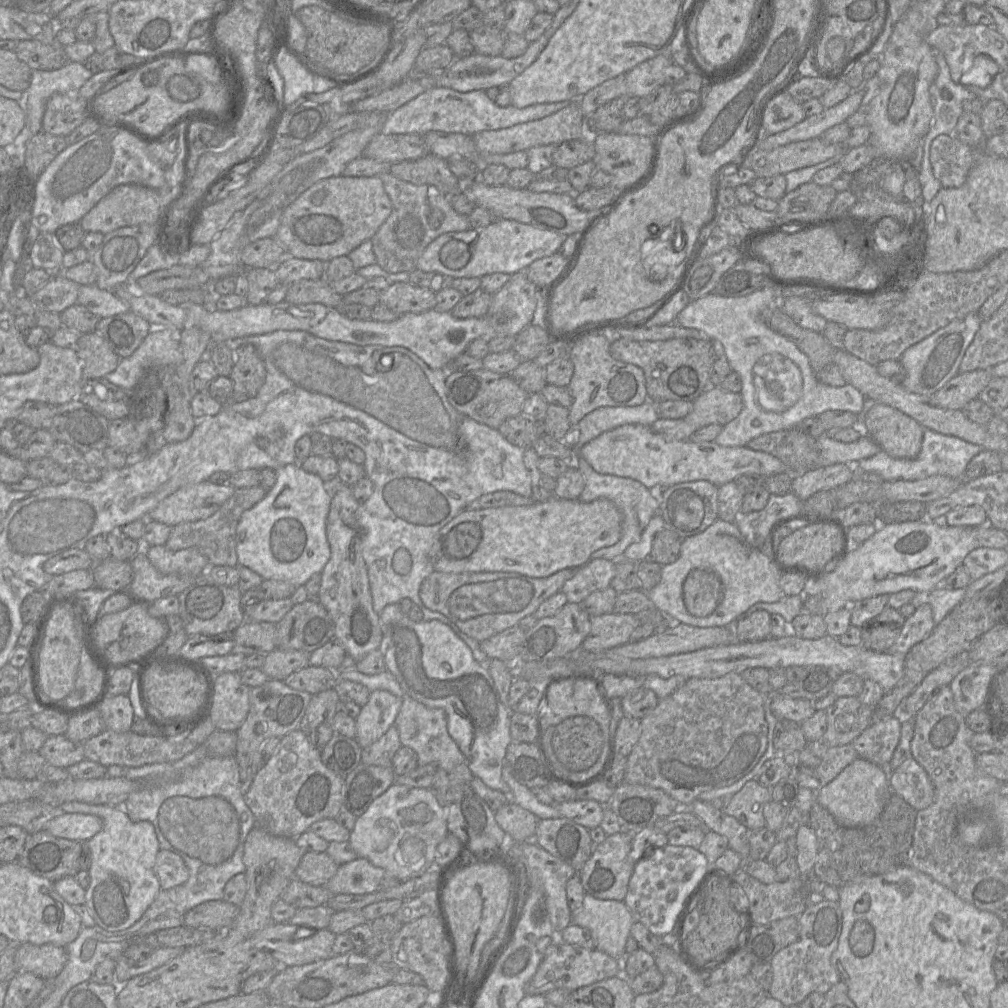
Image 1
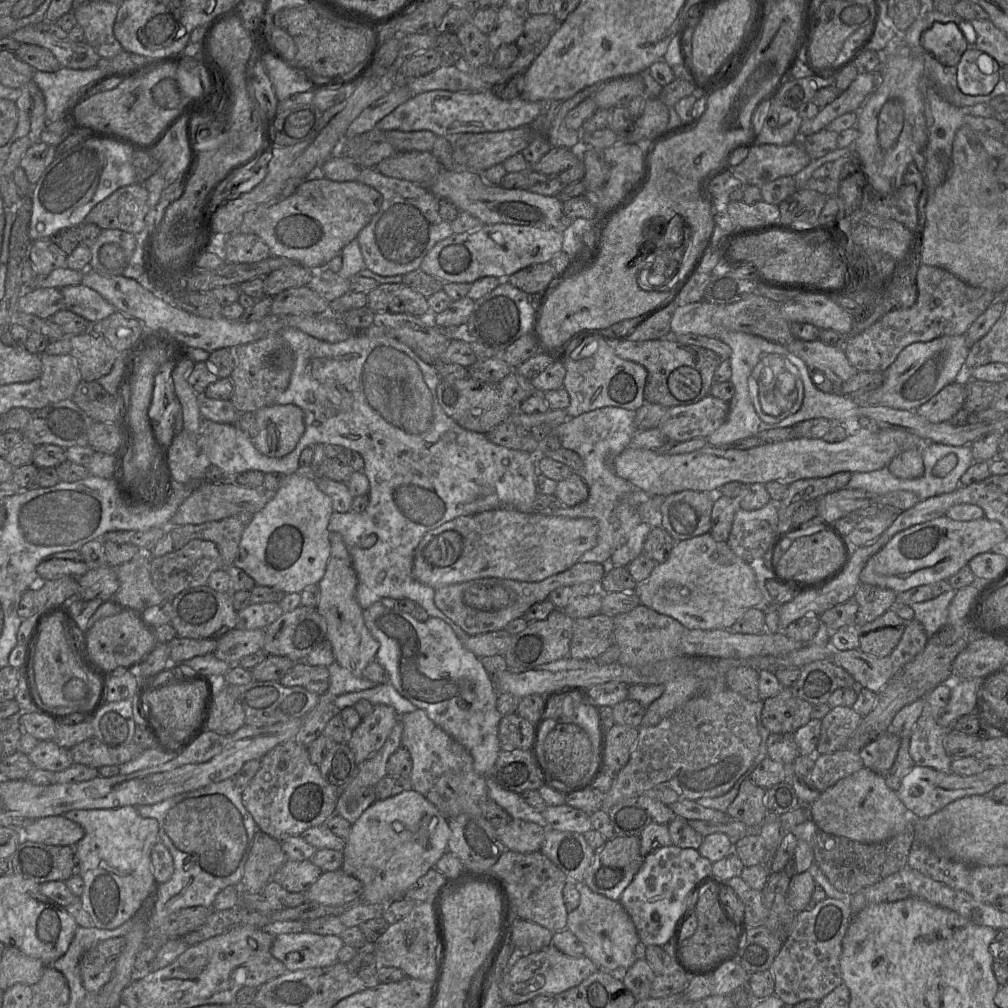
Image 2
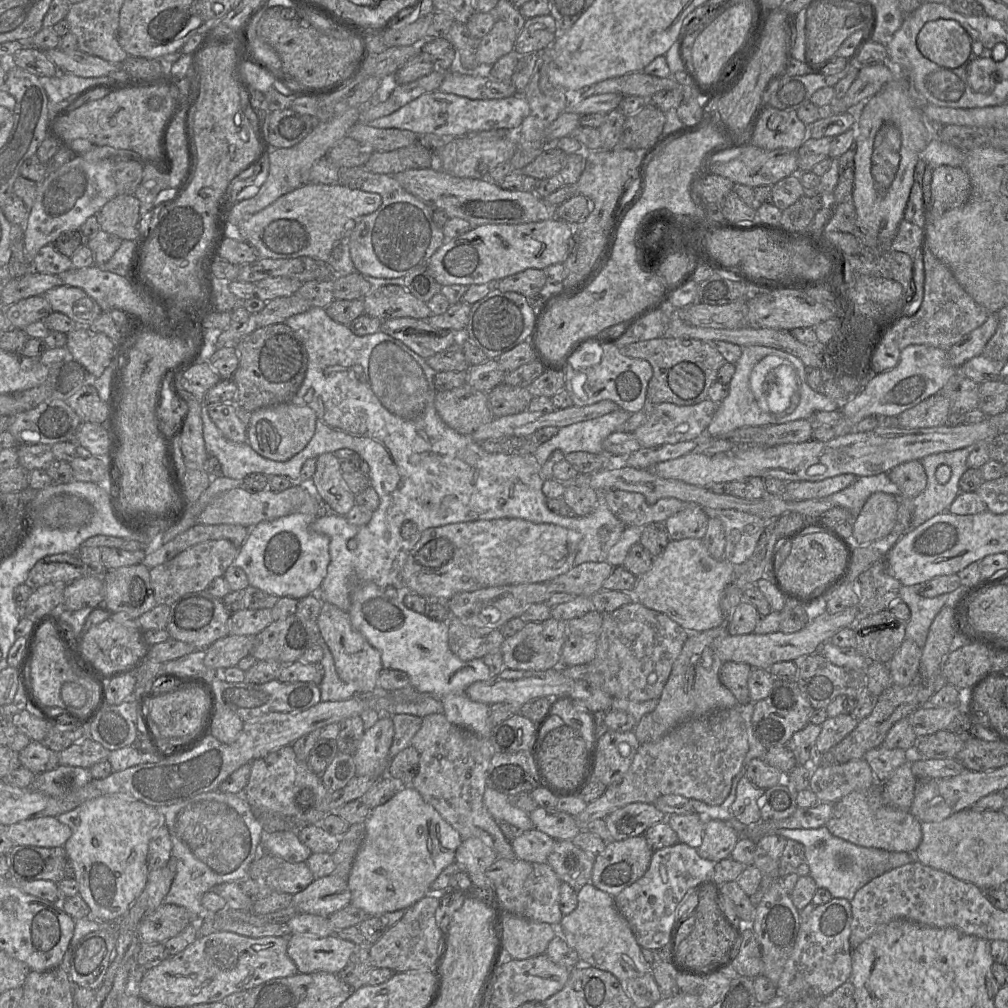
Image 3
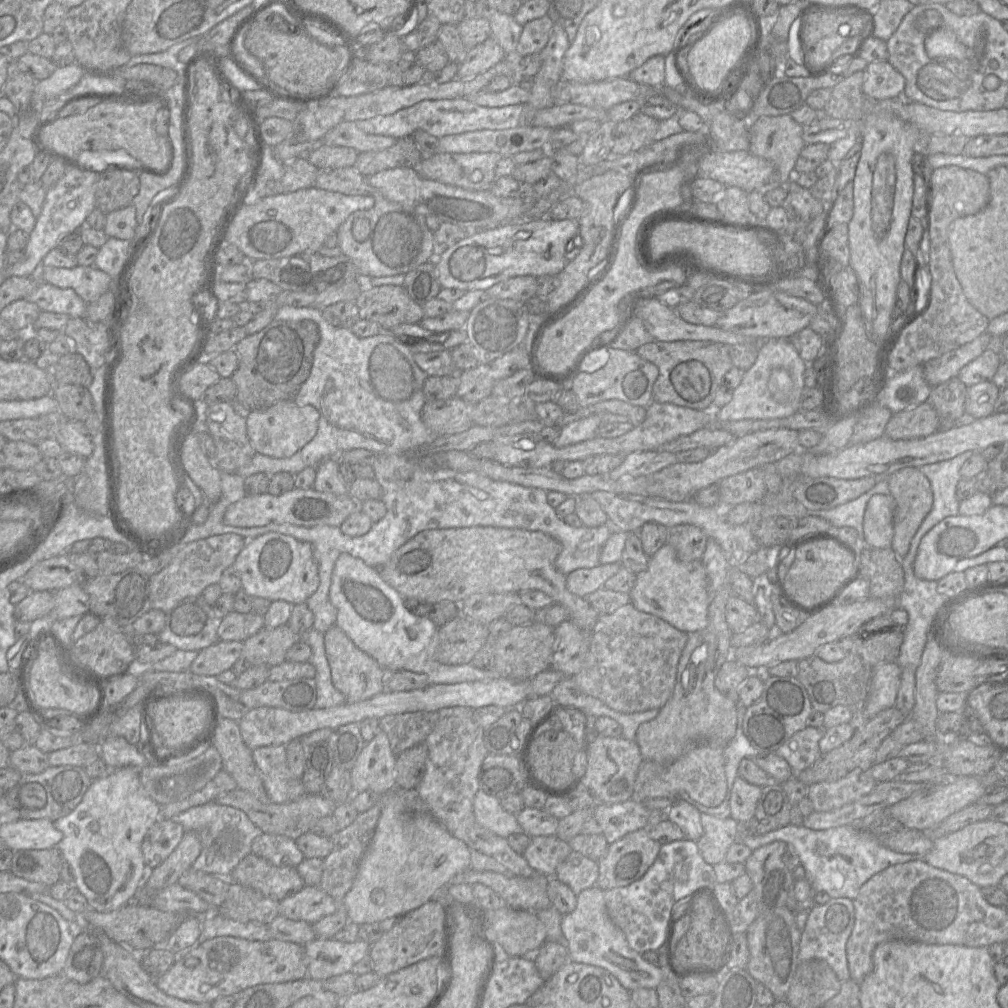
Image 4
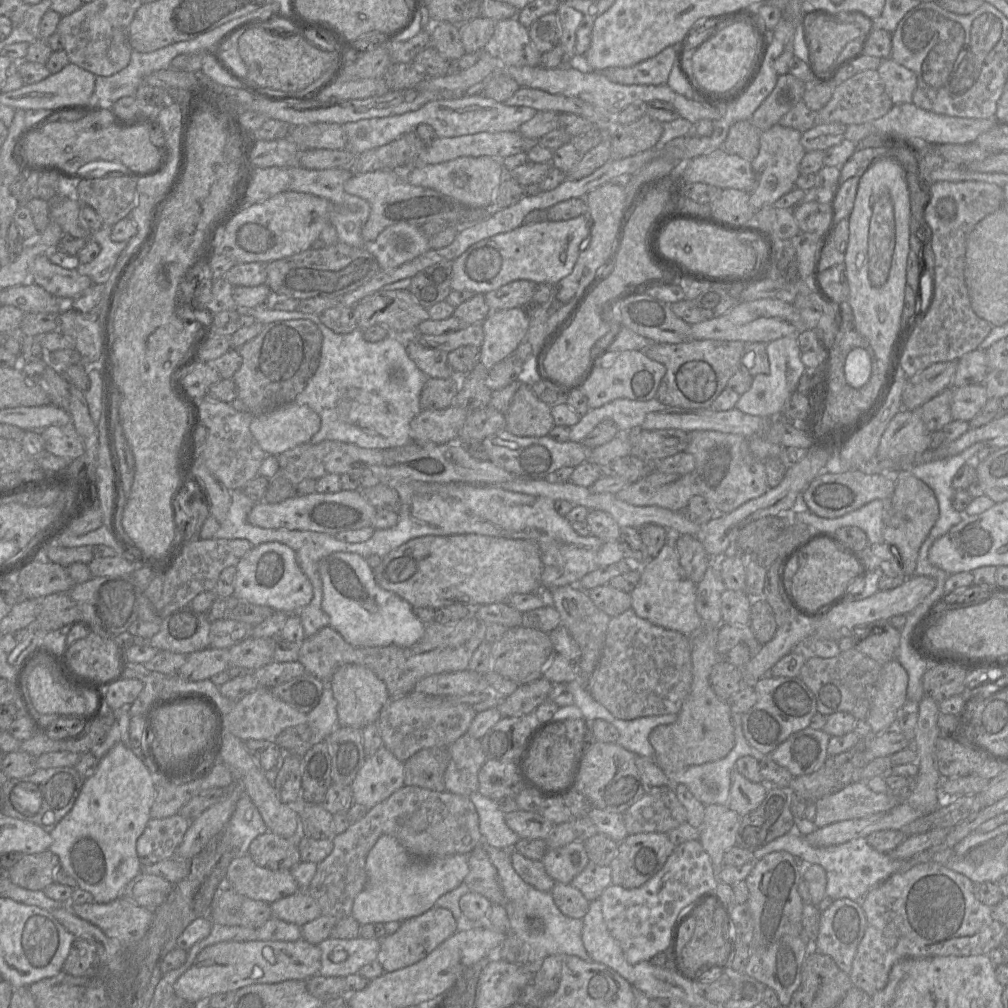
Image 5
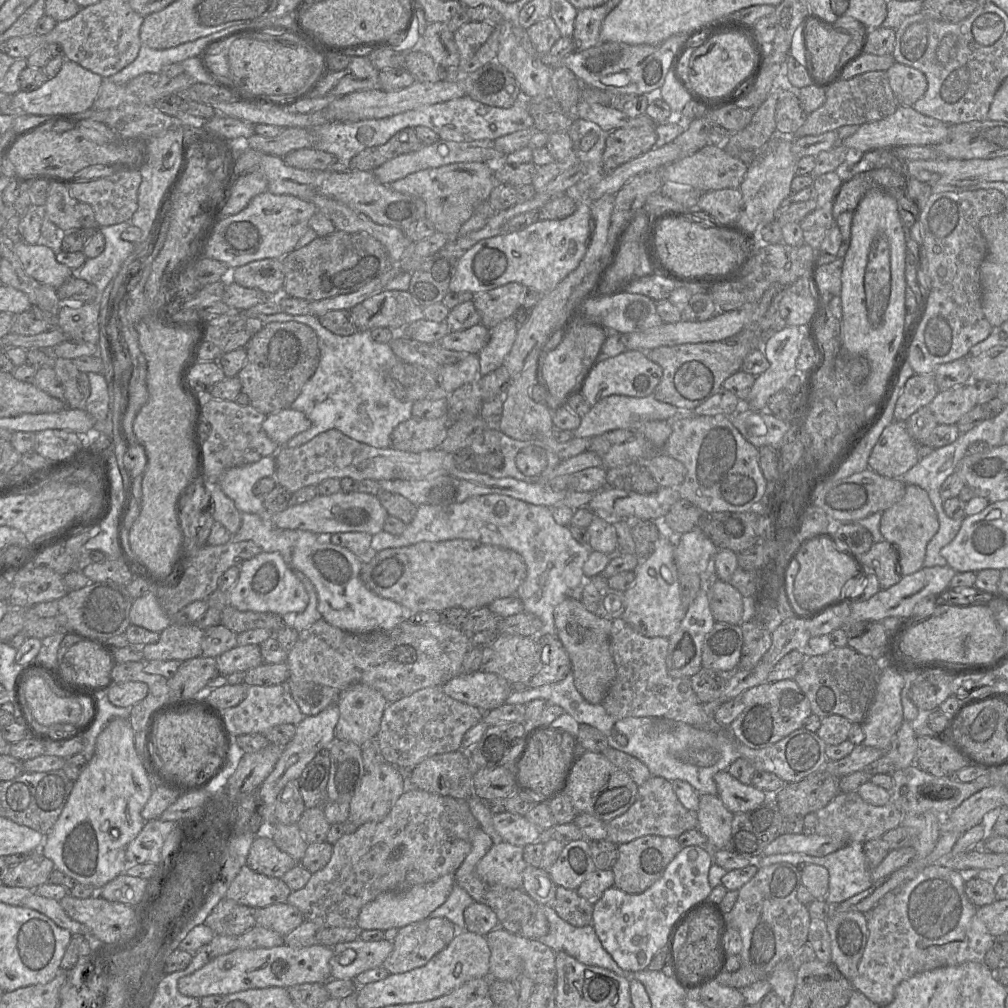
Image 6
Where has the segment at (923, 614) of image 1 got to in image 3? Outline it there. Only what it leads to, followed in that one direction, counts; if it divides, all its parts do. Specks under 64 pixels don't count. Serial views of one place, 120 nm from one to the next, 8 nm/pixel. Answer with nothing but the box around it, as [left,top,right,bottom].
[887,638,922,687]

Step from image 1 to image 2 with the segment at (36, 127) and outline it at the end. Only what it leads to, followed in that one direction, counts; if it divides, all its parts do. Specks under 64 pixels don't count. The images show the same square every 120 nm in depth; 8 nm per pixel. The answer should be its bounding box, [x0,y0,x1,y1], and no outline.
[32,67,105,124]

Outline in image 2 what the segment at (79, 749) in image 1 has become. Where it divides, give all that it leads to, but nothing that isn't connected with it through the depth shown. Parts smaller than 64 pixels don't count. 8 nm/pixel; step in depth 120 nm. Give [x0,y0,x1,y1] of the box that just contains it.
[28,741,73,772]

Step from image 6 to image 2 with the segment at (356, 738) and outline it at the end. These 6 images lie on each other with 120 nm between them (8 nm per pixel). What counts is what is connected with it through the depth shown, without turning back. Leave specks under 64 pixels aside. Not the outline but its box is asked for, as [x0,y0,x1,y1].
[316,532,379,676]

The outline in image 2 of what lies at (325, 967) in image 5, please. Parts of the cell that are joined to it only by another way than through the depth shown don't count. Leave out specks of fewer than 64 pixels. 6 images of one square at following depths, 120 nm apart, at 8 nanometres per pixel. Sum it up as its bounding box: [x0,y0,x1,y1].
[271,931,343,971]

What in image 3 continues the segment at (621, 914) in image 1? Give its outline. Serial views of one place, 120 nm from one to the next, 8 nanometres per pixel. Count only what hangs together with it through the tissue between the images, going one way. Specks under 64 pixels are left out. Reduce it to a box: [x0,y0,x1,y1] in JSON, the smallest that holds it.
[558,883,650,981]

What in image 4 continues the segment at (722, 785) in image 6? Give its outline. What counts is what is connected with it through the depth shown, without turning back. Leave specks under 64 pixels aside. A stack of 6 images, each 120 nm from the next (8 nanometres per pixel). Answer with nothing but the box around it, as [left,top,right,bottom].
[730,776,762,824]

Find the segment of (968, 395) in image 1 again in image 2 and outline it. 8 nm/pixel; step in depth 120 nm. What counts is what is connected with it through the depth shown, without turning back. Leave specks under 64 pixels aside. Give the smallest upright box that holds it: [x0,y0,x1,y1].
[915,381,965,423]

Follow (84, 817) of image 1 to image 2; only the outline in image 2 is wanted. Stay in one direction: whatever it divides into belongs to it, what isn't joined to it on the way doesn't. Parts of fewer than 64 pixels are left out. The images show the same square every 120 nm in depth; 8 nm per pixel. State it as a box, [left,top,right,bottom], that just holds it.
[22,815,85,847]

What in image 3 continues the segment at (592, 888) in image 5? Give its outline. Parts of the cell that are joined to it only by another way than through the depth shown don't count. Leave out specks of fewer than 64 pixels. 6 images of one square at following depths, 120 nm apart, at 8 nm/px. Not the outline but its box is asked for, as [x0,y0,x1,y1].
[547,840,594,893]

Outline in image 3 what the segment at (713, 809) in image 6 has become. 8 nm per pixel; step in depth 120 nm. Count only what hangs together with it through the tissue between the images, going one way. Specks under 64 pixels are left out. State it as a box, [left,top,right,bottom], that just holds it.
[697,819,739,863]

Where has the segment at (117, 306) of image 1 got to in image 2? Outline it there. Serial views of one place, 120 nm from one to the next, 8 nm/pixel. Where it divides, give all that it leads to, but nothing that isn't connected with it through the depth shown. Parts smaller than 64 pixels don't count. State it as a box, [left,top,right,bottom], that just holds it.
[60,285,116,323]

